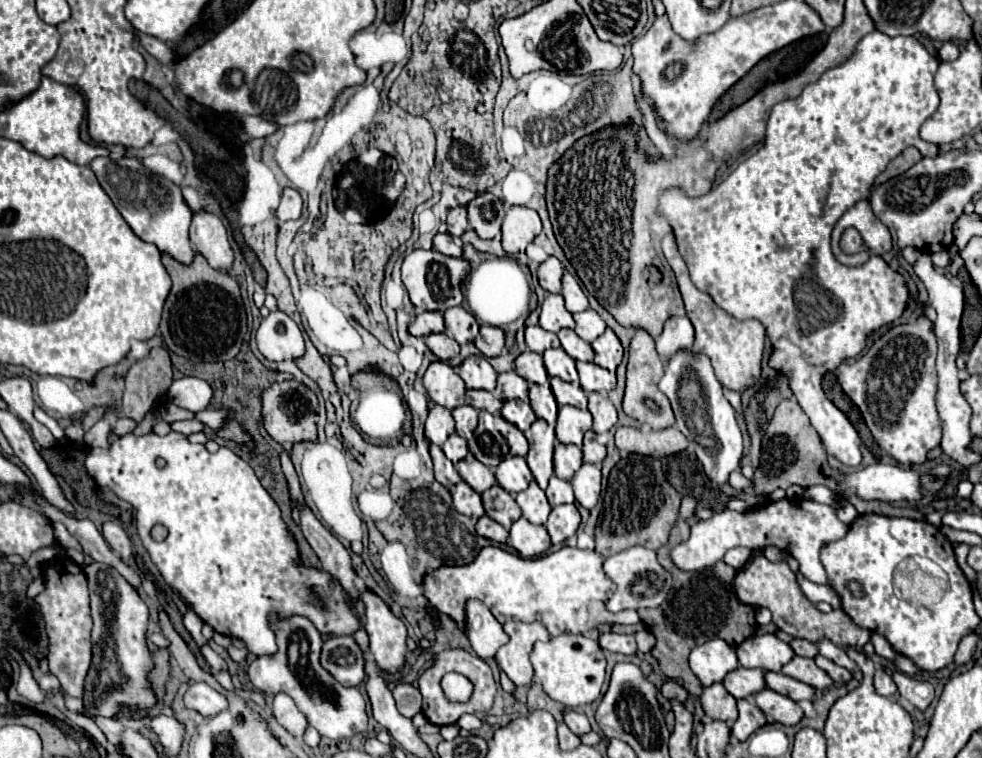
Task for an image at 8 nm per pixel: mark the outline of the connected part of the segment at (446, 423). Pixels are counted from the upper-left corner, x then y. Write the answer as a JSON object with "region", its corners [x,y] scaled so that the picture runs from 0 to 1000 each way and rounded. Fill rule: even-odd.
{"region":[[[440,534],[434,553],[434,577],[438,579],[438,584],[450,587],[458,571],[462,571],[460,545],[450,534]]]}

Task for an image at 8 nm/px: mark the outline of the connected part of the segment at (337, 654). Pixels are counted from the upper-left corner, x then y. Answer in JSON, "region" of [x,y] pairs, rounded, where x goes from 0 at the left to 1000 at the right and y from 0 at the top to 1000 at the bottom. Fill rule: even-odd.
{"region":[[[338,838],[330,846],[326,877],[348,904],[363,906],[371,898],[369,859],[356,838]]]}

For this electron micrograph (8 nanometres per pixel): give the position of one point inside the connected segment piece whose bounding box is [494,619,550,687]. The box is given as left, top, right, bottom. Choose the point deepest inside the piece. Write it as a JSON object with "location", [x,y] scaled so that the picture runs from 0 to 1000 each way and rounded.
{"location":[523,868]}

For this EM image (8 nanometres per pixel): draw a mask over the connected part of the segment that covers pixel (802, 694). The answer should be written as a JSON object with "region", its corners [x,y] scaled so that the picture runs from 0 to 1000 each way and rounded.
{"region":[[[782,885],[780,888],[780,904],[782,904],[782,909],[786,909],[786,912],[790,912],[794,917],[800,917],[807,925],[819,925],[819,922],[827,925],[829,917],[831,917],[829,906],[823,906],[821,901],[815,901],[815,898],[807,896],[807,893],[798,891],[798,888]]]}

